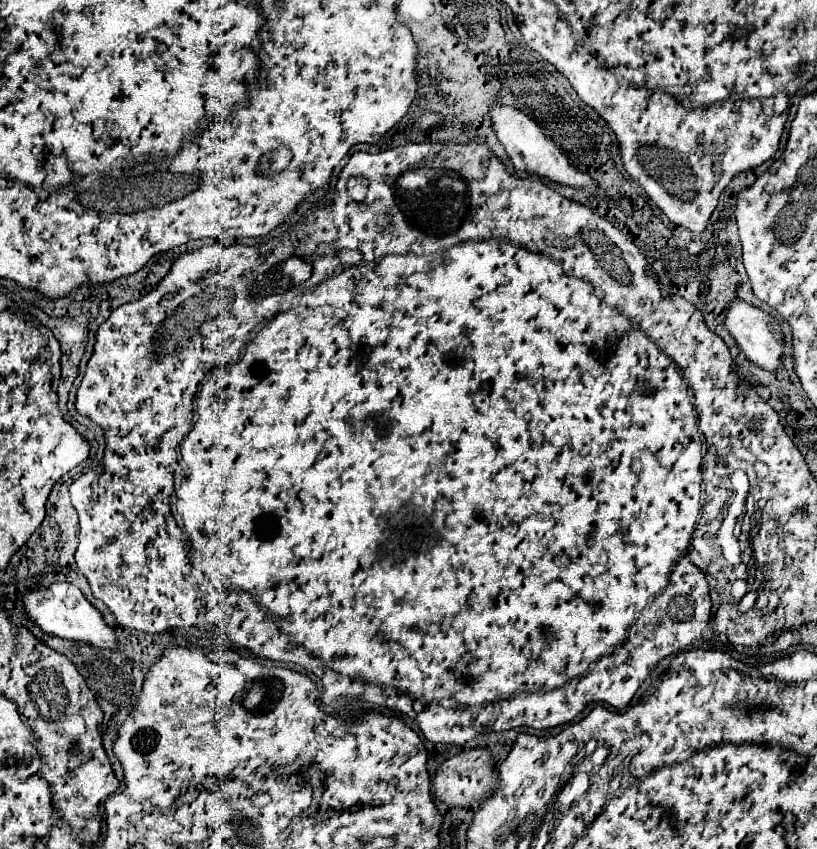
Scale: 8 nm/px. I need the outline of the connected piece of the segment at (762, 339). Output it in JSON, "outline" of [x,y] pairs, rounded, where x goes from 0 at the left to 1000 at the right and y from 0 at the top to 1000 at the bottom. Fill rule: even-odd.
{"outline":[[[897,352],[892,357],[892,362],[887,364],[887,385],[895,392],[895,397],[900,399],[902,409],[912,416],[912,420],[917,425],[922,425],[924,430],[939,435],[939,437],[949,437],[953,432],[956,425],[956,413],[958,413],[958,404],[956,404],[956,383],[934,364],[917,359],[907,352]]]}

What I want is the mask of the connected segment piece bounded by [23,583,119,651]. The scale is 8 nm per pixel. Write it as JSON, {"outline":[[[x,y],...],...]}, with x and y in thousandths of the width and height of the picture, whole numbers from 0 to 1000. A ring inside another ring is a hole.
{"outline":[[[65,687],[58,694],[35,696],[28,703],[28,713],[31,713],[33,724],[60,748],[97,755],[97,757],[104,757],[104,760],[116,762],[121,767],[126,767],[126,764],[143,767],[143,762],[146,762],[146,753],[143,753],[141,741],[136,736],[131,736],[126,724],[87,687]]]}

